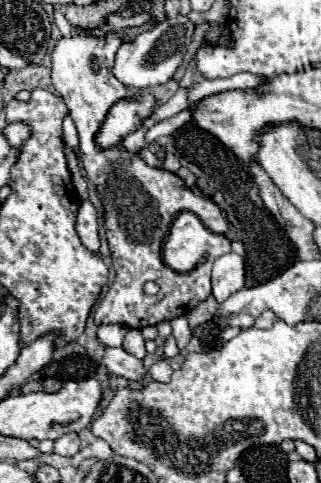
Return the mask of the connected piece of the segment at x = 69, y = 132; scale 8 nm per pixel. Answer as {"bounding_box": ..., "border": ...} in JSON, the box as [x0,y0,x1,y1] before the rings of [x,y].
{"bounding_box":[64,117,80,155],"border":[[[66,117],[64,119],[64,141],[66,141],[66,145],[78,155],[80,151],[78,151],[78,133],[76,133],[76,125],[74,125],[74,121],[70,119],[70,117]]]}

